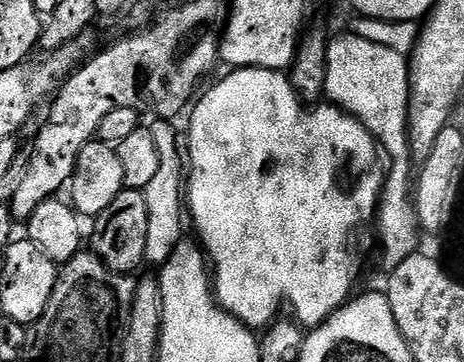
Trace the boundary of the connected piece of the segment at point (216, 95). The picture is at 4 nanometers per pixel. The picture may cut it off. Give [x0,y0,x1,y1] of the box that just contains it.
[187,68,387,330]

